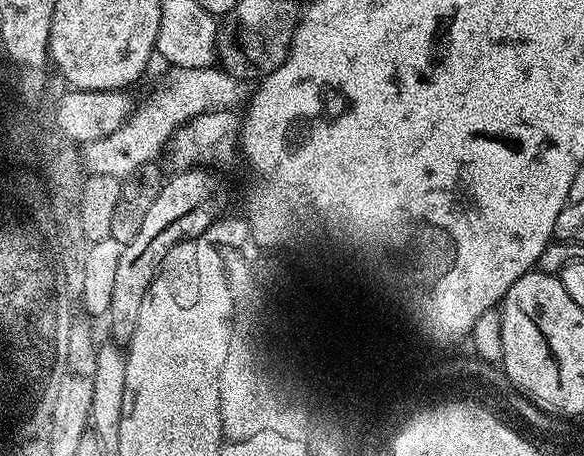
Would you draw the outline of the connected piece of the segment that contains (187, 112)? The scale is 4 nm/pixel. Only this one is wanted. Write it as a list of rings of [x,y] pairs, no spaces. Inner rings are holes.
[[[187,67],[186,69],[168,70],[169,74],[161,81],[161,86],[146,99],[138,104],[132,115],[125,120],[123,127],[117,131],[111,131],[111,135],[103,135],[103,139],[95,139],[87,143],[81,149],[81,160],[89,173],[99,175],[115,175],[124,179],[135,171],[135,167],[143,167],[143,163],[157,161],[166,152],[169,139],[181,125],[191,121],[193,117],[215,109],[236,110],[244,106],[251,96],[251,89],[242,78],[230,77],[224,69],[220,67]]]

